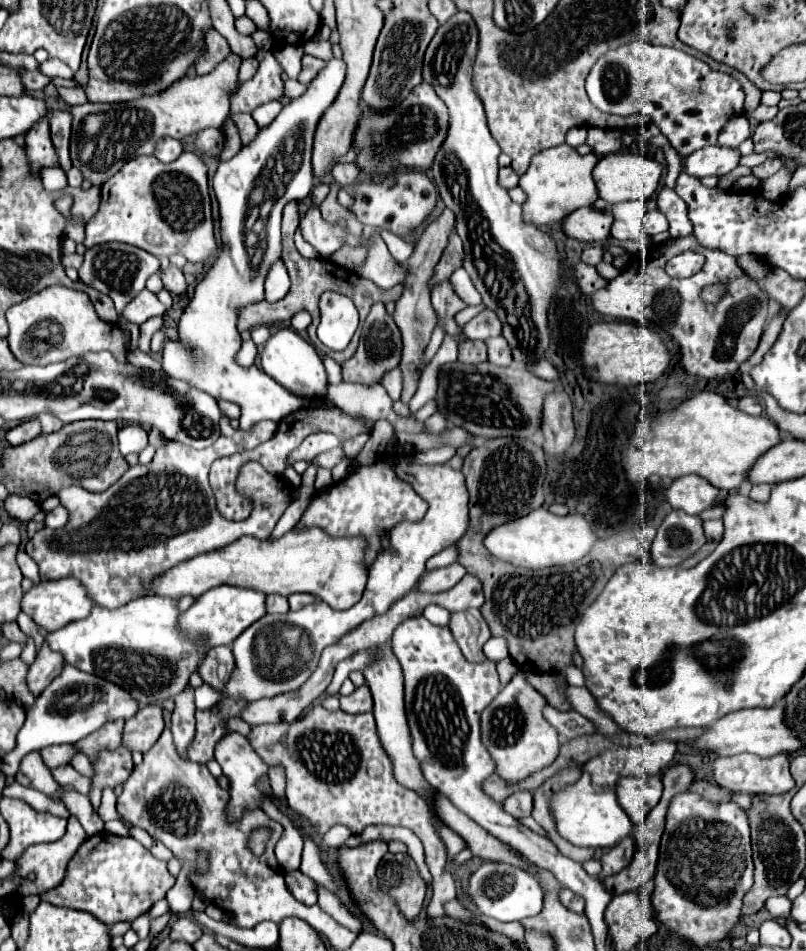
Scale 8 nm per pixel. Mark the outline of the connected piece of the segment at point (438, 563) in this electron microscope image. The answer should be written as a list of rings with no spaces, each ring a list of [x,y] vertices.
[[[449,545],[449,547],[445,547],[445,549],[441,549],[437,555],[433,555],[431,559],[429,559],[429,565],[427,565],[427,569],[435,569],[435,567],[445,567],[445,565],[451,565],[451,563],[455,563],[457,561],[457,545]]]

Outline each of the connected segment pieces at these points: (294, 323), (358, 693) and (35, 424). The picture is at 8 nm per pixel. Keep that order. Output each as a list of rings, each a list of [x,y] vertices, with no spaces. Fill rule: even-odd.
[[[299,311],[299,313],[293,315],[293,319],[291,319],[291,327],[293,327],[295,331],[305,331],[305,329],[309,327],[309,323],[311,323],[311,315],[309,315],[307,311]]]
[[[361,685],[349,697],[339,697],[341,709],[347,713],[367,713],[373,711],[373,699],[367,685]]]
[[[31,419],[31,421],[19,423],[17,427],[9,429],[9,431],[7,431],[7,441],[9,441],[11,445],[21,445],[21,443],[27,443],[27,441],[35,439],[39,433],[41,433],[39,421],[37,421],[37,419]]]

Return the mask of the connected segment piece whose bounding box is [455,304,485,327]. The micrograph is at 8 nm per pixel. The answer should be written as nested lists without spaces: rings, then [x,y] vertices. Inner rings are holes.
[[[483,304],[478,306],[467,306],[455,315],[455,321],[459,326],[463,327],[465,323],[483,311],[483,309],[485,309],[485,306]]]

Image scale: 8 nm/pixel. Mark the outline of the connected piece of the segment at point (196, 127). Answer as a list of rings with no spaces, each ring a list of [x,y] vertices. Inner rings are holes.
[[[229,53],[227,59],[223,59],[209,75],[183,77],[161,93],[145,95],[145,97],[125,101],[125,103],[83,103],[83,105],[71,107],[69,113],[73,117],[73,123],[71,123],[71,147],[69,147],[69,151],[71,151],[73,165],[83,173],[83,179],[91,181],[95,187],[101,187],[109,177],[113,177],[133,157],[153,155],[155,145],[161,137],[183,139],[183,137],[195,135],[207,127],[221,127],[223,121],[227,119],[227,113],[229,113],[231,93],[235,93],[235,89],[239,85],[239,81],[237,81],[239,65],[241,65],[241,57],[237,57],[235,53]]]

